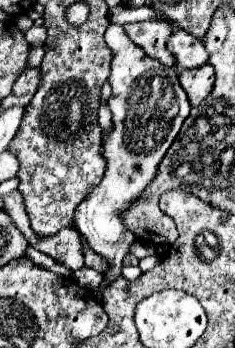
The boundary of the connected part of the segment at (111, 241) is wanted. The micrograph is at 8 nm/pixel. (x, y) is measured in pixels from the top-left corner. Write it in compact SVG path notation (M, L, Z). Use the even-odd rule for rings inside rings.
M111 24L105 32L105 42L113 52L109 84L113 94L109 98L109 110L113 114L113 132L105 140L105 160L107 170L87 198L75 208L73 224L85 238L87 246L99 252L109 262L109 272L103 274L103 282L95 288L95 296L103 298L107 286L111 286L121 276L121 260L135 242L131 230L127 230L119 214L143 192L143 188L153 180L159 160L165 156L167 148L173 144L181 130L181 124L191 112L189 98L179 84L179 76L173 68L163 66L159 60L149 58L137 44L129 40L123 26Z

